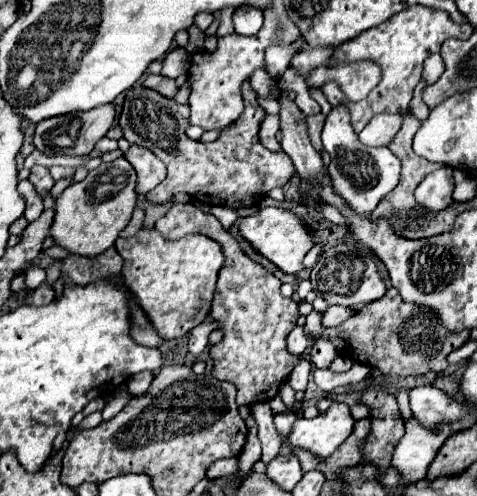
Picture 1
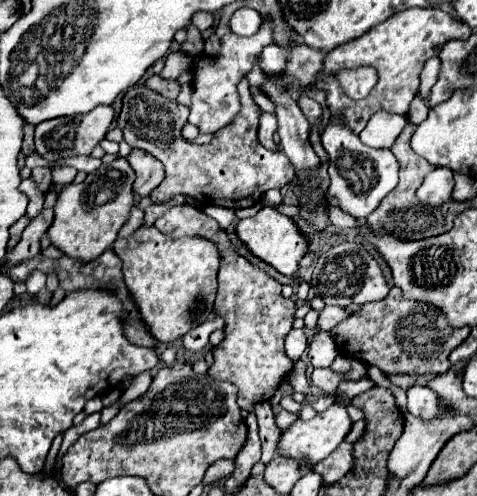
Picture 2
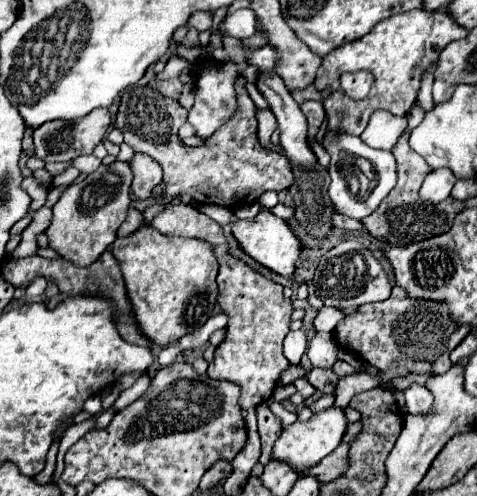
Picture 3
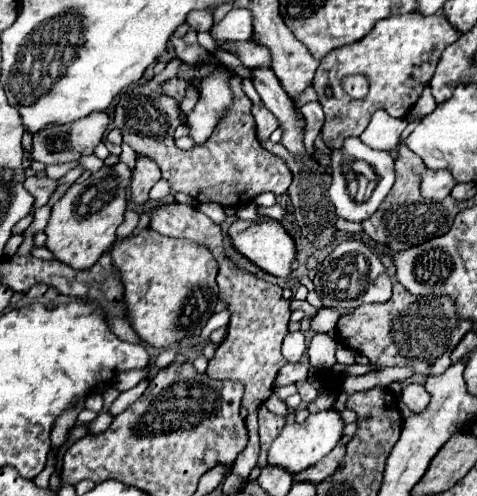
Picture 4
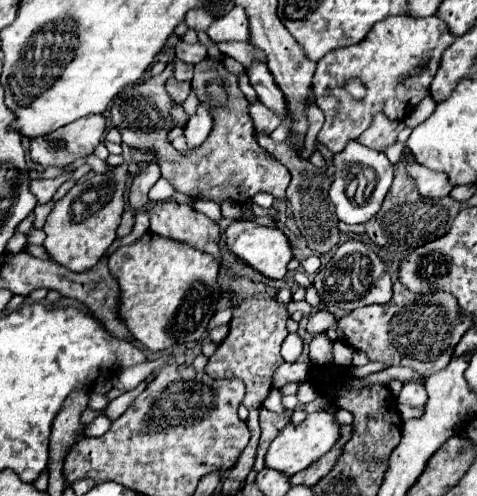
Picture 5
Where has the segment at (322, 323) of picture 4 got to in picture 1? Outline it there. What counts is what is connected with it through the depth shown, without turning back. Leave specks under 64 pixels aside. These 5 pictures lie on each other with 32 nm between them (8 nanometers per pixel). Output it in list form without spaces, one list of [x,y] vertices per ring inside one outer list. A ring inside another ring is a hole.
[[[328,306],[324,312],[324,326],[338,326],[344,320],[352,318],[356,314],[354,308],[344,308],[344,306]]]

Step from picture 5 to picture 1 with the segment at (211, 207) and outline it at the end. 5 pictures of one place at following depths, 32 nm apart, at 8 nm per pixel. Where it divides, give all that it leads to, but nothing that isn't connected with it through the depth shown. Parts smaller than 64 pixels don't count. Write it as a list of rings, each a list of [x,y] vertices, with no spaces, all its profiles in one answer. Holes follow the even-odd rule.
[[[213,206],[209,213],[214,214],[226,229],[229,229],[238,218],[237,212],[228,207]]]

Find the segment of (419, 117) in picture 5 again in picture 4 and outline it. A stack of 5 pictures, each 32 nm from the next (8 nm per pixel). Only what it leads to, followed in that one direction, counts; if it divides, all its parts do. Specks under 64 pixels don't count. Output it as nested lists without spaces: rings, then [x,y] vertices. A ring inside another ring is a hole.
[[[430,82],[424,86],[424,92],[422,92],[422,96],[420,96],[420,100],[416,102],[416,106],[414,106],[416,110],[414,110],[414,114],[410,116],[410,118],[414,118],[414,116],[426,116],[428,112],[432,112],[432,108],[436,108],[436,102],[434,102],[434,96],[430,94]]]

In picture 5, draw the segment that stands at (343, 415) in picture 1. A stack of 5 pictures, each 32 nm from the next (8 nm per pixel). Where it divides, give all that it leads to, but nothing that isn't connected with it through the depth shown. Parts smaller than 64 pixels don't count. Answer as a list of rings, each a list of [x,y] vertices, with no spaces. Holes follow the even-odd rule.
[[[320,410],[314,414],[308,414],[308,418],[302,424],[288,424],[270,444],[268,454],[266,454],[266,466],[280,470],[286,476],[292,476],[304,468],[308,468],[310,464],[314,464],[316,460],[320,460],[320,456],[324,456],[324,452],[328,452],[336,440],[340,436],[340,424],[336,422],[336,414],[328,412],[328,410]]]

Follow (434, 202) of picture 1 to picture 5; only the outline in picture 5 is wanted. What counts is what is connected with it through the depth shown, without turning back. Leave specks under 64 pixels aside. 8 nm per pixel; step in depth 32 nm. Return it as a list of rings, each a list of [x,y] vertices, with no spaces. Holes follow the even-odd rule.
[[[412,164],[410,174],[414,176],[414,180],[418,184],[418,190],[424,198],[448,196],[450,190],[452,190],[452,184],[450,184],[448,176],[444,176],[442,172],[432,172],[430,168],[424,168],[420,164]]]

